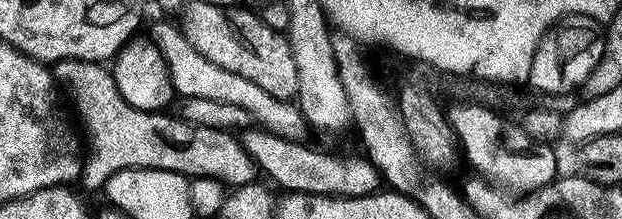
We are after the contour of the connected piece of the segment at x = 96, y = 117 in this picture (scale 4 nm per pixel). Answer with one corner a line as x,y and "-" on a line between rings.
65,59
54,62
53,76
62,92
71,96
83,120
83,129
87,132
81,174
81,185
85,188
102,190
103,184
122,169
177,171
188,179
208,177
220,181
225,187
245,185
256,180
255,161
238,136
211,129
210,124
194,125
179,115
167,117
166,112
150,113
129,107
129,103
121,99
114,72
106,64

